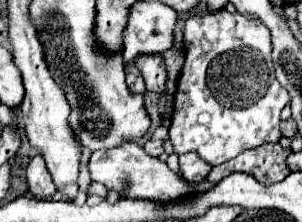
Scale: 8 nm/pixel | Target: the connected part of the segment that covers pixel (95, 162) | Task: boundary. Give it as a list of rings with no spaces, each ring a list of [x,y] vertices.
[[[125,142],[111,150],[95,150],[89,158],[89,174],[93,182],[101,182],[107,190],[115,190],[117,194],[125,194],[127,198],[147,198],[155,202],[173,202],[177,198],[185,198],[193,194],[189,184],[181,174],[169,170],[165,162],[149,156],[139,144]]]

